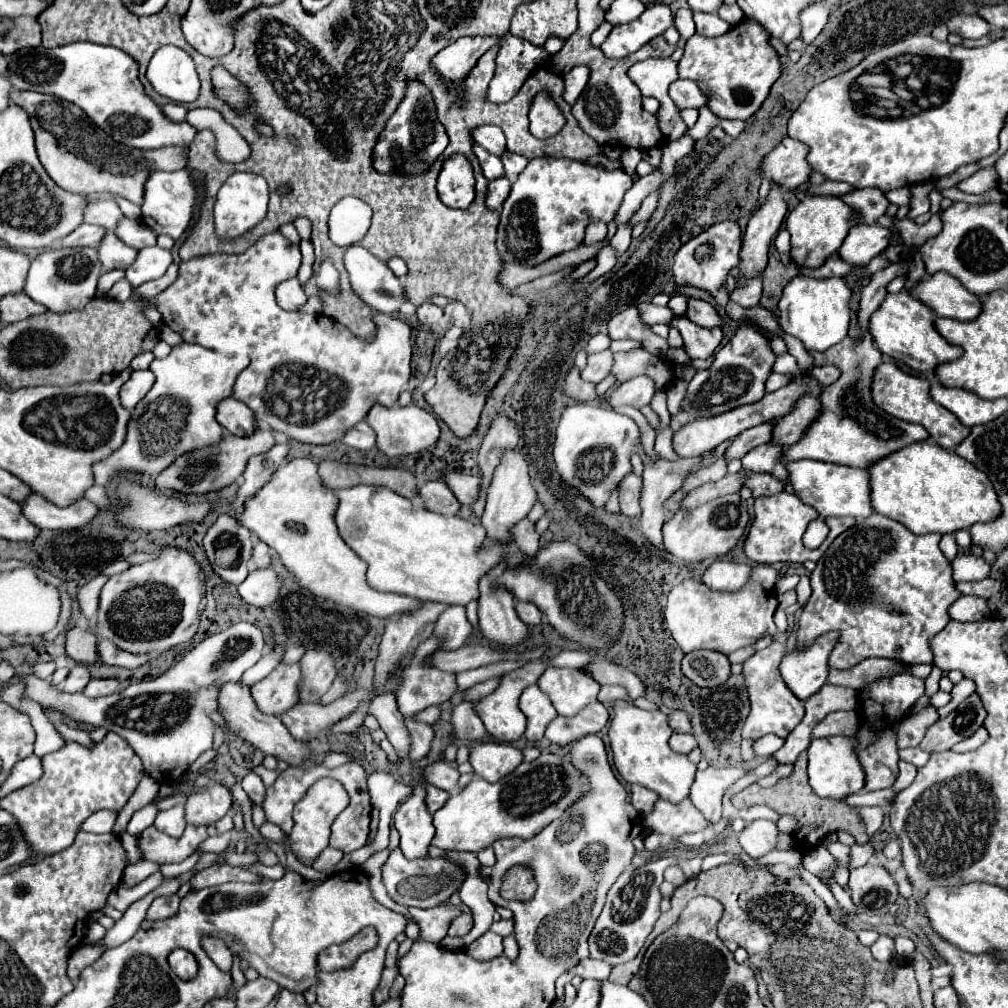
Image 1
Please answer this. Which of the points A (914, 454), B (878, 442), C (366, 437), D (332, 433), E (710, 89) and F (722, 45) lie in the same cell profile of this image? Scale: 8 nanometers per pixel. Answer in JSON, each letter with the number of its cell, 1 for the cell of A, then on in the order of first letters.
{"A":1,"B":2,"C":3,"D":4,"E":5,"F":5}

